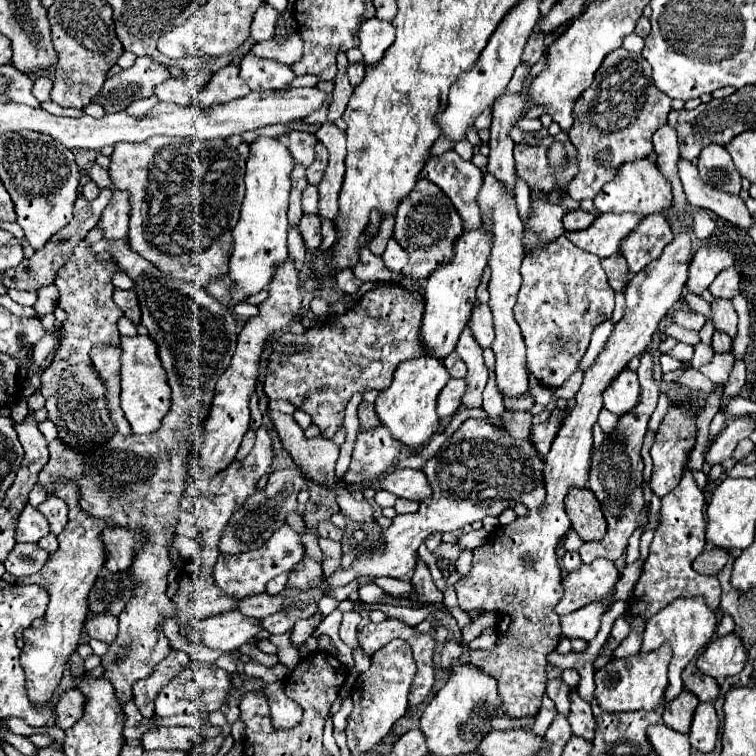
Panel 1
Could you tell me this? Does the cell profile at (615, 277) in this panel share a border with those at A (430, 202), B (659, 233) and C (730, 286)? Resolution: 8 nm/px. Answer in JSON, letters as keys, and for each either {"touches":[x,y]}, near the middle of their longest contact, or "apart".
{"A":"apart","B":{"touches":[626,264]},"C":"apart"}

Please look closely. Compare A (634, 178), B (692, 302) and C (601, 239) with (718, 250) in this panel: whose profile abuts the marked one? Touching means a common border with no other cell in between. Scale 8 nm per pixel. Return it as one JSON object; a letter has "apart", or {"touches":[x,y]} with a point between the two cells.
{"A":"apart","B":{"touches":[692,293]},"C":"apart"}

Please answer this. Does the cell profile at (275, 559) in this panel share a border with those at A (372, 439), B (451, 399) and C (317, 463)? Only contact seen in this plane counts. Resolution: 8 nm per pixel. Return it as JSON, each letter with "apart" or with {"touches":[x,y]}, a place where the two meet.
{"A":"apart","B":"apart","C":"apart"}

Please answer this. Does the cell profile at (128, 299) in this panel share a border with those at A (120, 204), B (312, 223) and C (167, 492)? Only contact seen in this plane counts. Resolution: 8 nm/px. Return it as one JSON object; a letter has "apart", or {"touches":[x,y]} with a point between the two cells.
{"A":"apart","B":"apart","C":{"touches":[138,304]}}

